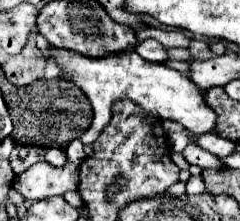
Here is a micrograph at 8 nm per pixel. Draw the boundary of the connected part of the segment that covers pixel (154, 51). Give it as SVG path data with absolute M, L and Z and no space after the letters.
M147 39L147 41L139 43L135 47L135 53L139 53L145 61L151 61L151 63L167 63L169 61L167 49L155 39Z

